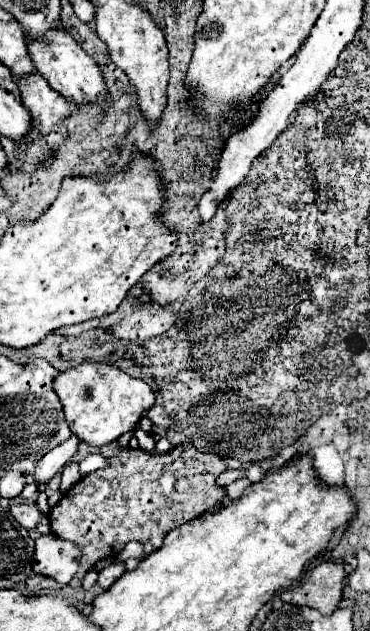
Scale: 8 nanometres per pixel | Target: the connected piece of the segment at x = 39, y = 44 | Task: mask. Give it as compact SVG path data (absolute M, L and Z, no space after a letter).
M48 29L38 39L30 39L28 37L26 45L28 45L30 59L36 65L38 73L48 79L48 83L50 83L50 87L54 91L58 91L60 95L64 95L66 99L70 99L74 103L88 103L88 101L94 101L94 103L100 103L100 105L106 103L108 93L106 93L104 79L102 79L102 73L100 73L98 65L68 35L68 31L64 31L64 29Z

